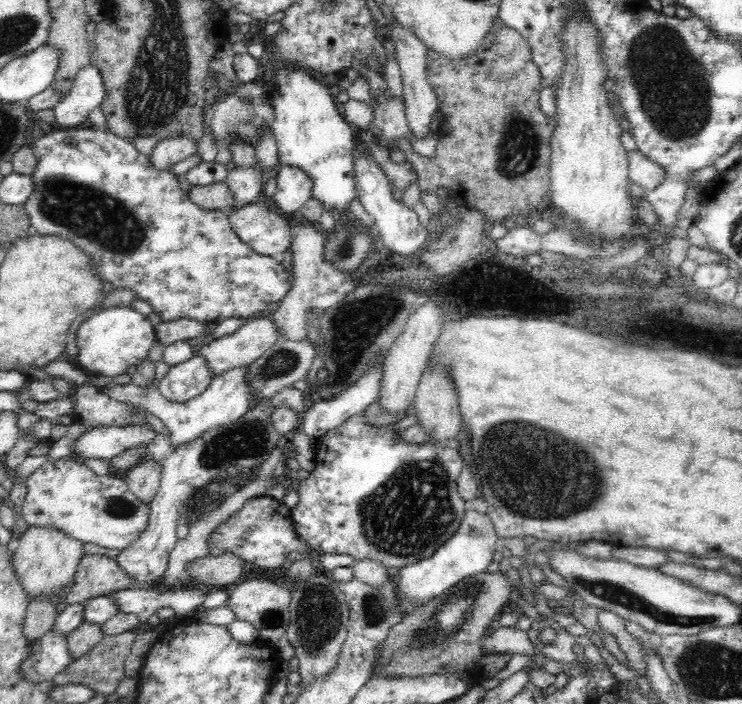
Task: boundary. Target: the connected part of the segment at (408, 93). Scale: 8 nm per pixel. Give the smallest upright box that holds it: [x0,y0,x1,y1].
[387,23,438,140]

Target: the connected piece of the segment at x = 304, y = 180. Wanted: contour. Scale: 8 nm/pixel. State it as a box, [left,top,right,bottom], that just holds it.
[269,165,312,217]

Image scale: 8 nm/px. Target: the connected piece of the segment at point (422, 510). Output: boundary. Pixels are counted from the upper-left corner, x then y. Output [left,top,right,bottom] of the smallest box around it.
[291,413,468,569]

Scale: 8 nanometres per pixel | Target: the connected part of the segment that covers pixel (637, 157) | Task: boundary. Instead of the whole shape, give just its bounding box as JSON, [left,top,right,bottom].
[627,149,666,193]

